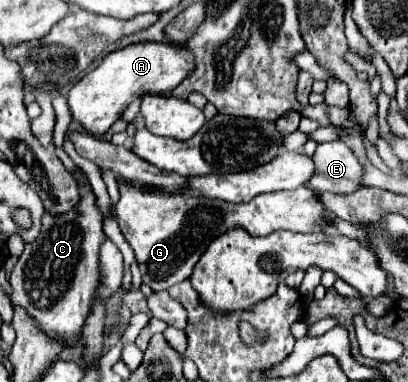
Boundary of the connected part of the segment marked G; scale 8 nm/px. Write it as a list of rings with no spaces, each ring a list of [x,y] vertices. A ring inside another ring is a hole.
[[[307,186],[291,192],[261,194],[245,204],[225,204],[223,200],[201,200],[199,196],[189,198],[179,194],[149,196],[147,192],[137,192],[137,188],[121,188],[115,214],[123,236],[139,260],[143,282],[155,292],[169,290],[173,284],[191,278],[193,266],[209,242],[231,228],[243,228],[251,236],[267,236],[277,230],[317,232],[329,222],[325,208],[321,208],[315,192]]]

